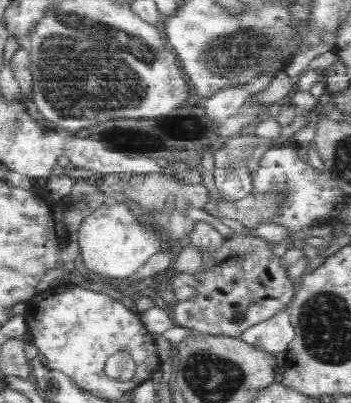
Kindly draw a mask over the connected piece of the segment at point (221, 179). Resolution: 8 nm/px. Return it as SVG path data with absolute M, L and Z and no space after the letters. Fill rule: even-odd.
M248 168L214 169L213 172L215 185L223 199L238 201L254 194L252 177Z

